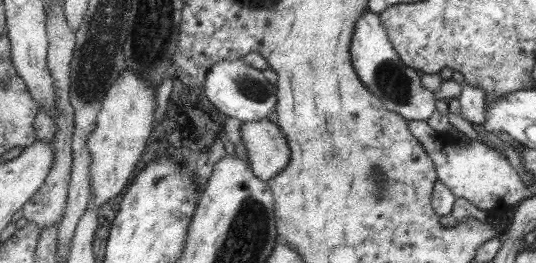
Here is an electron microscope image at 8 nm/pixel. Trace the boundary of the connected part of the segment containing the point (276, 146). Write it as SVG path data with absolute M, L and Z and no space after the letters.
M266 118L242 123L239 139L247 151L252 174L265 182L288 165L291 148L284 132Z

